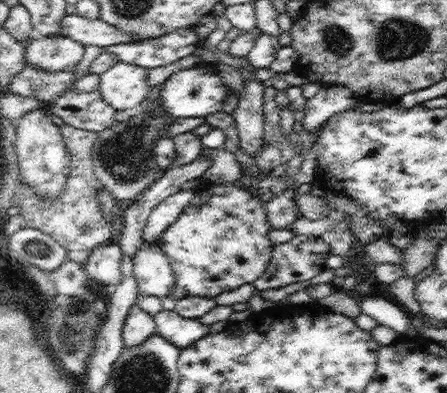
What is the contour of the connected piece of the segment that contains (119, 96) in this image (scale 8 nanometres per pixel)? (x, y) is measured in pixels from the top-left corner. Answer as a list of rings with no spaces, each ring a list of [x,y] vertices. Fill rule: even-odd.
[[[117,62],[103,74],[99,74],[101,98],[115,110],[125,112],[139,106],[149,96],[149,86],[145,84],[147,68],[131,66],[127,62]]]

